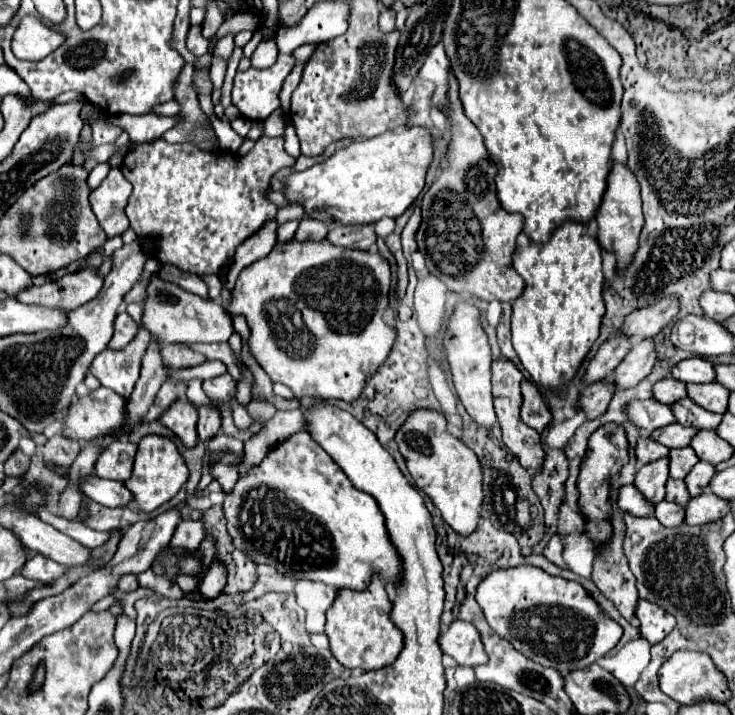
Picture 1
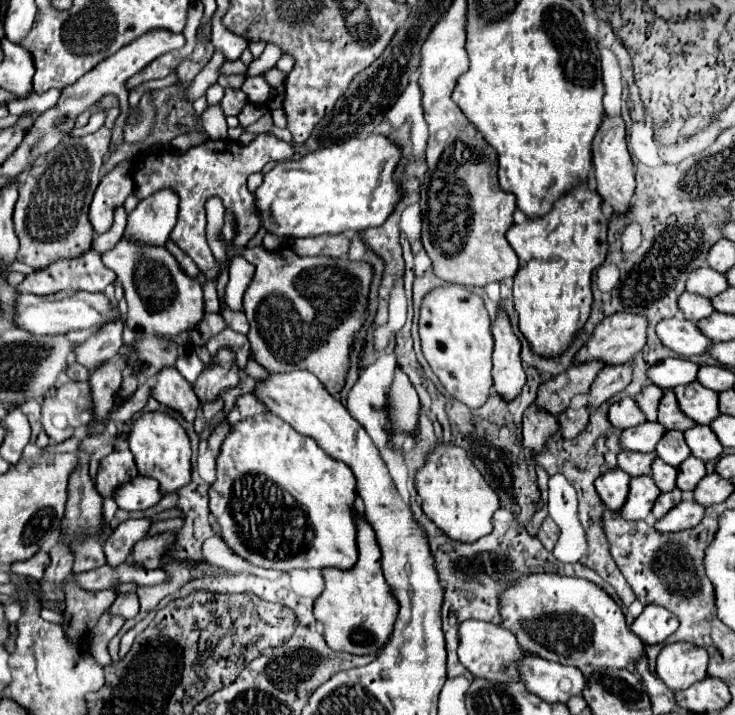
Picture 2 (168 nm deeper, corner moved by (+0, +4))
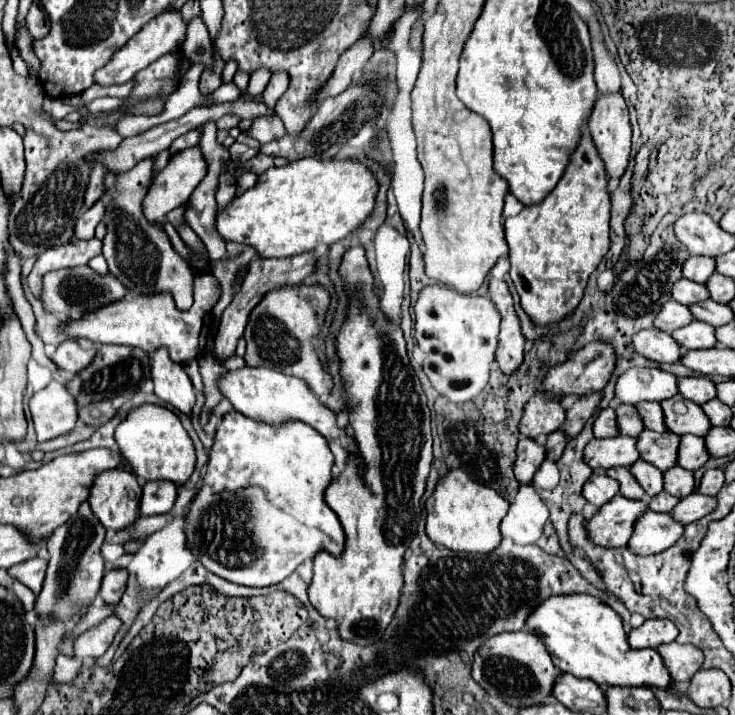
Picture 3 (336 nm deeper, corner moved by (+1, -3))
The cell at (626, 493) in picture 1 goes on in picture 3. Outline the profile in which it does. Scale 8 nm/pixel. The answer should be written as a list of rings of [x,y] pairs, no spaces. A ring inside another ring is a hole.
[[[591,475],[591,479],[583,487],[583,495],[589,503],[595,503],[597,507],[603,507],[619,493],[619,483],[607,475]]]

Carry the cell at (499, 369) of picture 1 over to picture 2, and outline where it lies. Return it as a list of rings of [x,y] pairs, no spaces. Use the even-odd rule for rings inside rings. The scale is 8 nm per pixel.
[[[498,306],[496,320],[492,322],[492,334],[494,334],[494,368],[492,368],[492,378],[496,392],[500,392],[502,398],[512,400],[520,392],[520,388],[526,382],[526,374],[522,368],[520,360],[520,340],[512,332],[510,318],[504,308]]]

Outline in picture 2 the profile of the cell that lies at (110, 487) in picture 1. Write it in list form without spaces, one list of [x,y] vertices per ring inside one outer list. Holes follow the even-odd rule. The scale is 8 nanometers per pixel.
[[[138,476],[136,480],[124,484],[116,492],[114,500],[124,510],[148,510],[148,508],[156,506],[162,498],[164,498],[164,494],[160,492],[156,480],[152,480],[148,476]]]

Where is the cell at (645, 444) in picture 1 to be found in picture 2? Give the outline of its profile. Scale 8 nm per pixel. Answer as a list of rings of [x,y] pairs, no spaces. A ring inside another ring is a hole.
[[[622,450],[618,454],[618,468],[624,470],[628,476],[646,476],[650,472],[652,458],[656,454],[640,454],[640,452],[628,452]]]

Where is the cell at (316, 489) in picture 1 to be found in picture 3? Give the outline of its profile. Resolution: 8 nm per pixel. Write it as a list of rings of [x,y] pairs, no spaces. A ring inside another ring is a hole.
[[[237,411],[227,413],[215,433],[215,445],[205,469],[205,485],[191,501],[187,547],[211,573],[249,587],[277,585],[321,551],[339,557],[345,545],[345,531],[339,517],[325,503],[325,489],[333,481],[331,469],[333,453],[313,427],[305,427],[303,423],[271,427]]]

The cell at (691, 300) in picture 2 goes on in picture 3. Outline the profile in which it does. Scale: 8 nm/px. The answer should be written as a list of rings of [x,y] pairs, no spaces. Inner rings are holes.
[[[667,301],[659,311],[659,319],[655,319],[655,327],[673,333],[675,329],[685,327],[691,321],[695,321],[695,317],[687,305],[681,305],[677,301]]]

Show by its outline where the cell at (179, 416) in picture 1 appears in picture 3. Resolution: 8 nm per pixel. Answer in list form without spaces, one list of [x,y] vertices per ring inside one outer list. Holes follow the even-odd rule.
[[[159,349],[149,355],[151,355],[151,379],[155,385],[155,395],[167,405],[191,417],[191,409],[195,405],[195,391],[183,367],[179,363],[173,363],[165,349]]]

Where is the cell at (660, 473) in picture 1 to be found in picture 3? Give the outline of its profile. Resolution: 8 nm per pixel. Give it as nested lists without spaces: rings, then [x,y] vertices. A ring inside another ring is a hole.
[[[617,495],[611,503],[605,503],[599,513],[587,521],[589,537],[593,543],[603,547],[623,547],[631,539],[635,521],[647,509],[643,499],[627,499]]]

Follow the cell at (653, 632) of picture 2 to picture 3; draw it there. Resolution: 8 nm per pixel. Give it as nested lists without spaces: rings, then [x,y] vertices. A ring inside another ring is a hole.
[[[647,619],[639,629],[631,629],[627,641],[633,649],[659,647],[663,643],[671,643],[677,637],[677,627],[669,619]]]

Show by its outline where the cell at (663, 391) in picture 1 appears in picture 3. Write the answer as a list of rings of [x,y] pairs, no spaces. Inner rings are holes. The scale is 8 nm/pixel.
[[[621,405],[615,409],[617,415],[619,415],[619,431],[621,435],[641,435],[641,431],[645,429],[643,427],[643,421],[639,417],[639,411],[635,405]]]

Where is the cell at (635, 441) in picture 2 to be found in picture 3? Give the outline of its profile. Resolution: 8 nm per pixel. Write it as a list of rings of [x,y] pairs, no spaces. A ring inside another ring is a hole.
[[[617,435],[611,439],[593,439],[585,447],[585,459],[593,469],[597,467],[609,469],[609,467],[619,467],[619,465],[629,467],[639,459],[637,437]]]

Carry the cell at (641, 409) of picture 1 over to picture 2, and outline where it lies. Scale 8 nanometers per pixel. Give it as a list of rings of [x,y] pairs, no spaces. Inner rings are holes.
[[[622,398],[622,400],[616,400],[610,406],[608,420],[610,420],[610,424],[614,428],[624,430],[624,428],[636,426],[636,424],[642,424],[644,422],[644,414],[640,412],[640,408],[636,406],[636,402],[632,398]]]

